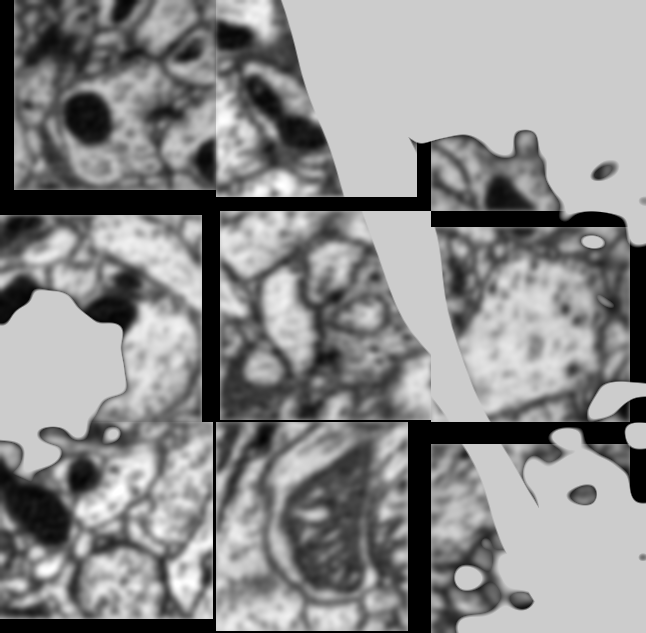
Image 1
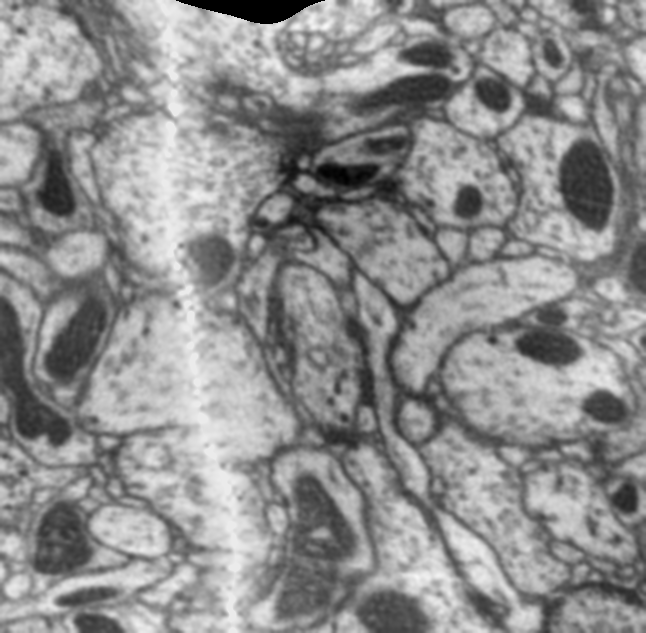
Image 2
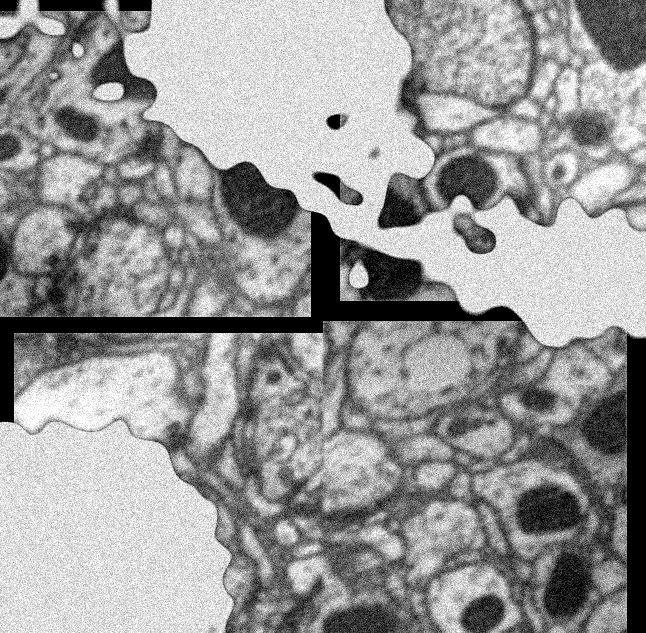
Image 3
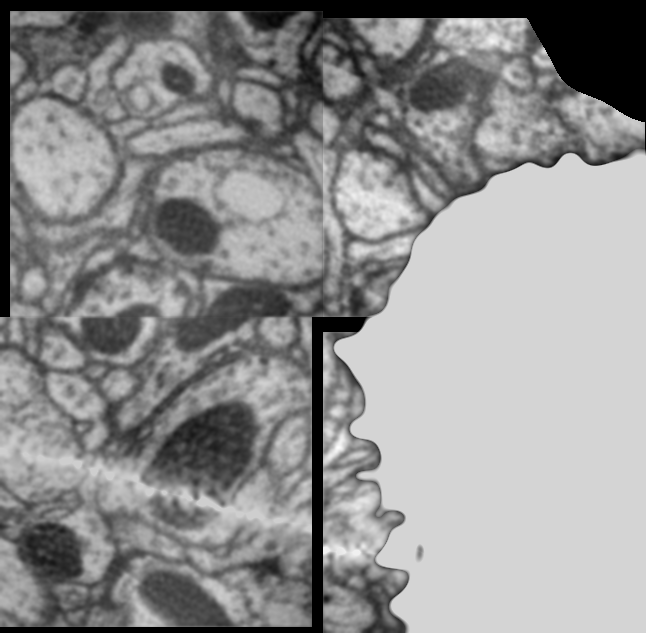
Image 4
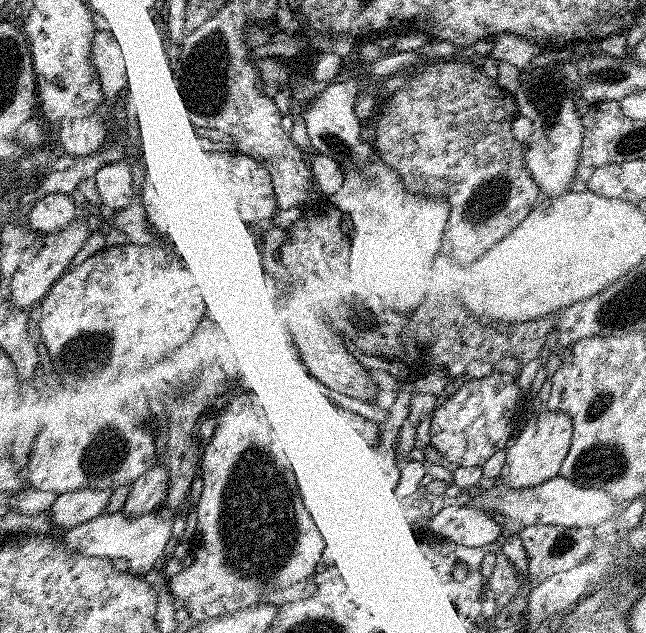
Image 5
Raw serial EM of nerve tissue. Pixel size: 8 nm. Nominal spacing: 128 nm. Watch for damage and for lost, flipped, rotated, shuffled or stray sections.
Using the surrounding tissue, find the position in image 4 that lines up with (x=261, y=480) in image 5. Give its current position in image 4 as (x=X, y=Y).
(x=221, y=438)

